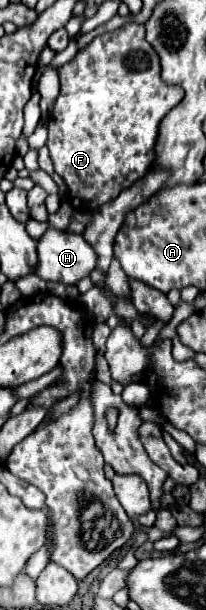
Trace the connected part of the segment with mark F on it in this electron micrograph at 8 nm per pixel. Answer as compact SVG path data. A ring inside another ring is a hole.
M134 22L96 36L86 48L78 50L68 64L58 66L56 72L60 76L60 94L52 108L52 120L48 120L46 146L50 150L54 170L68 186L70 204L80 212L96 212L122 190L146 176L146 168L150 168L150 158L154 154L158 124L162 116L182 100L182 88L162 82L158 56L144 40L144 26Z

